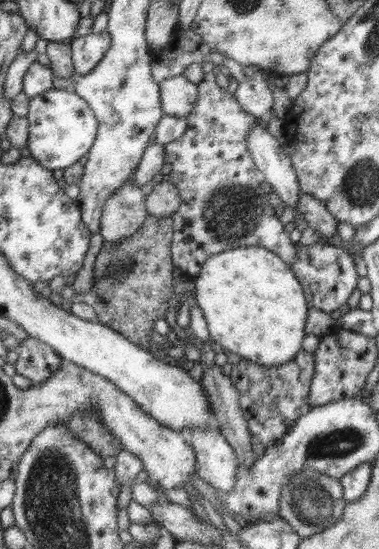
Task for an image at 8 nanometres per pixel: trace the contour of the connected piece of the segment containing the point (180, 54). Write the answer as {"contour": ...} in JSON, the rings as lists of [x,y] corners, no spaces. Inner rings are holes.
{"contour":[[[190,28],[174,29],[170,42],[164,48],[152,50],[149,54],[152,81],[158,85],[166,79],[183,75],[188,65],[201,65],[203,62],[222,66],[224,71],[239,83],[246,82],[247,79],[242,65],[212,50],[202,41],[202,37]]]}

